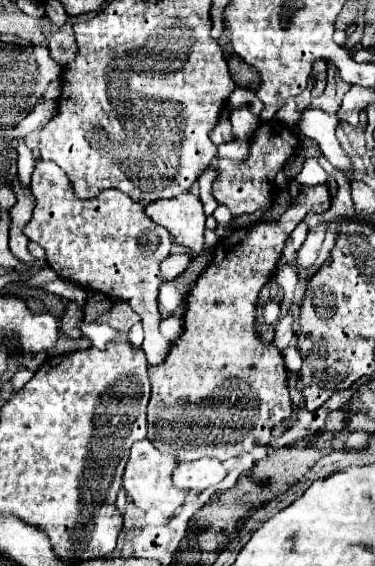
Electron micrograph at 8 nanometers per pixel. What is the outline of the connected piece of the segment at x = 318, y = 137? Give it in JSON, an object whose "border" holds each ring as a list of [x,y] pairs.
{"border":[[[307,108],[307,110],[303,112],[303,118],[299,120],[297,126],[303,130],[305,136],[313,138],[313,140],[319,144],[319,148],[321,148],[321,152],[327,156],[327,160],[329,160],[335,168],[339,168],[339,170],[345,174],[345,178],[351,182],[351,180],[353,180],[353,178],[351,178],[353,166],[351,166],[351,160],[349,160],[347,154],[341,150],[341,146],[339,146],[339,142],[337,142],[337,138],[335,138],[335,126],[337,126],[337,122],[339,122],[337,116],[331,116],[331,114],[323,112],[323,110]]]}

